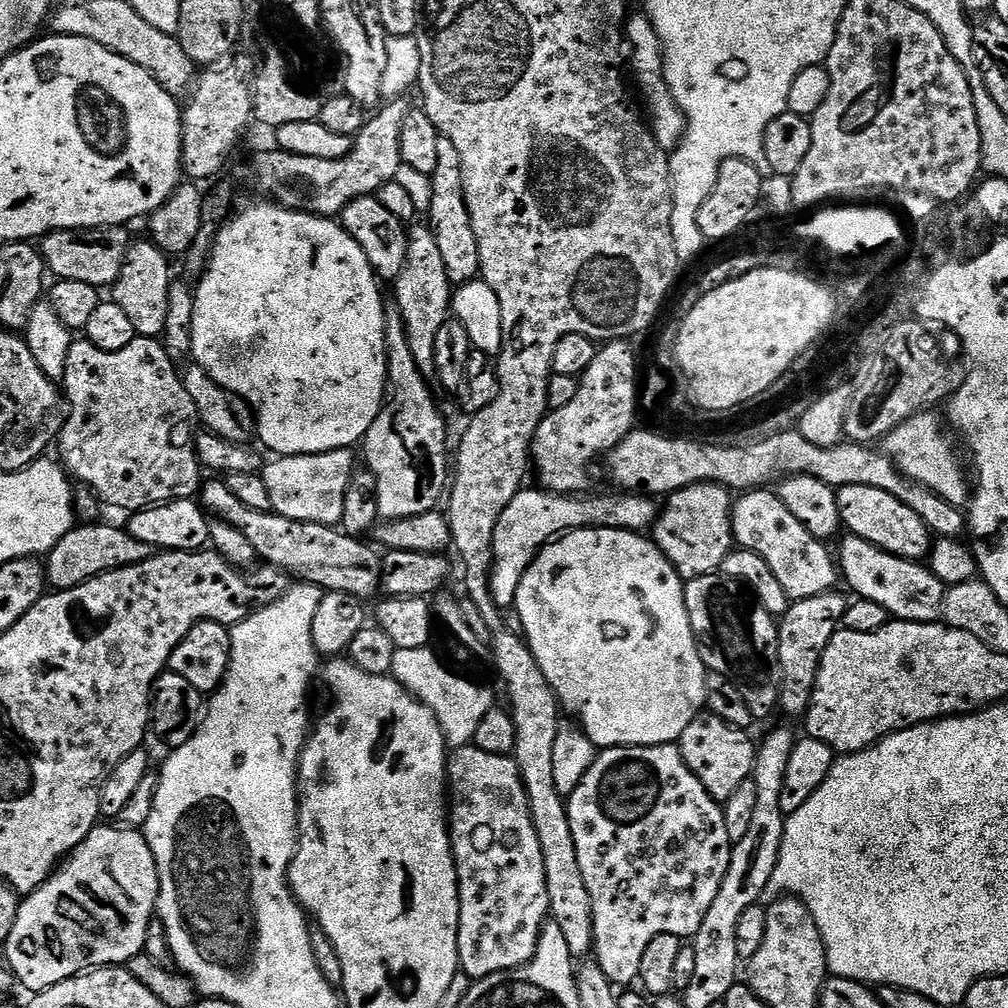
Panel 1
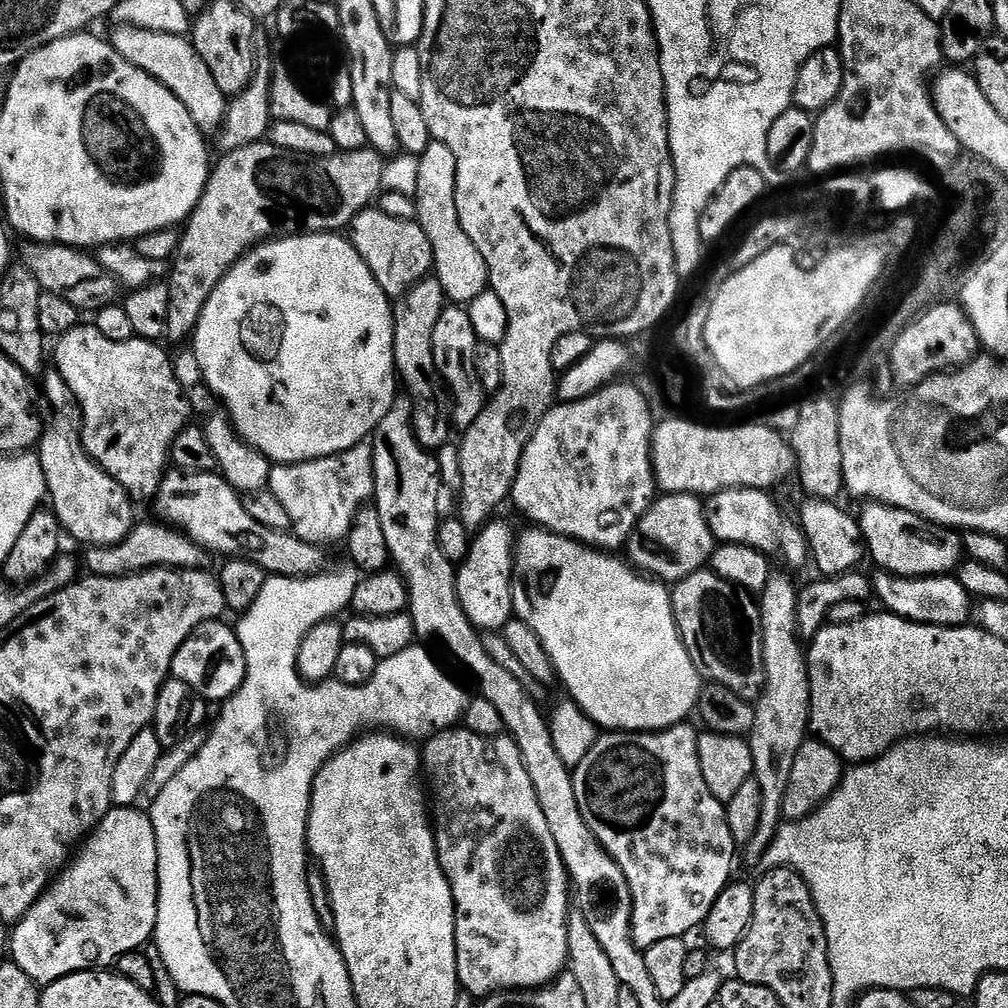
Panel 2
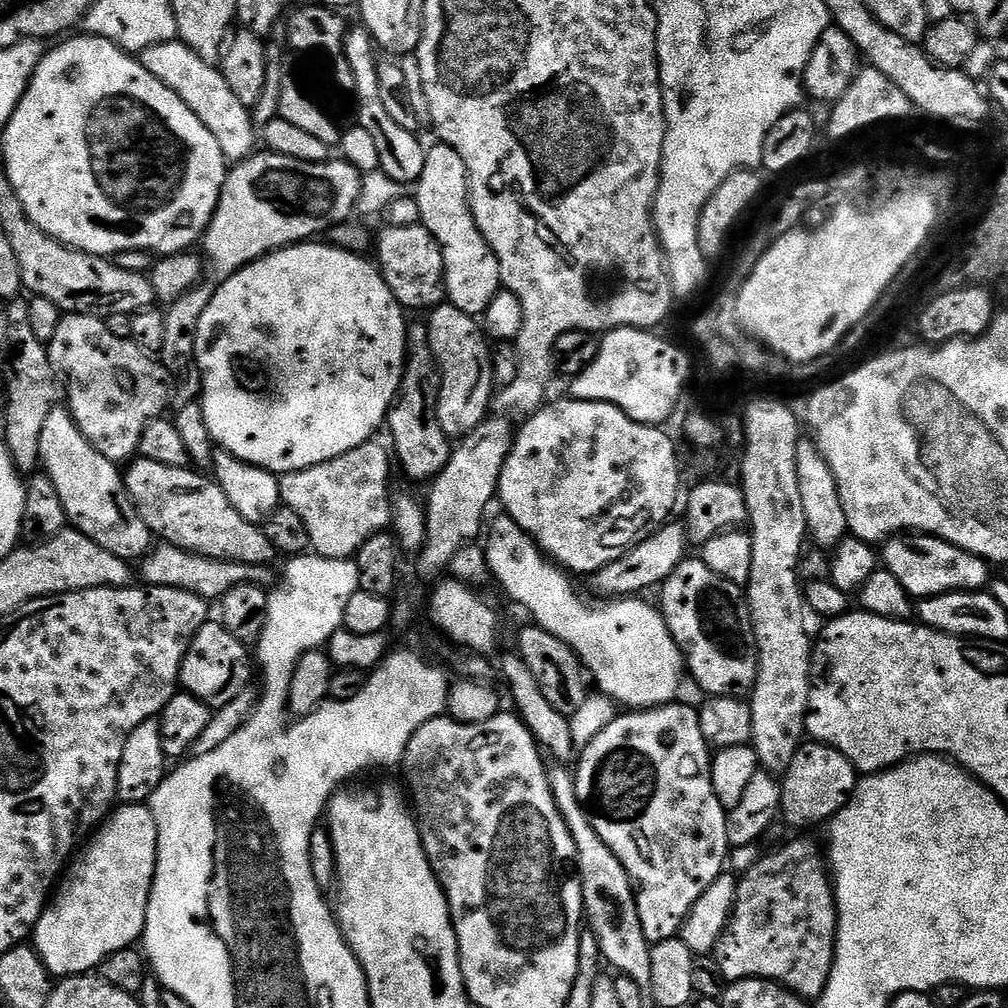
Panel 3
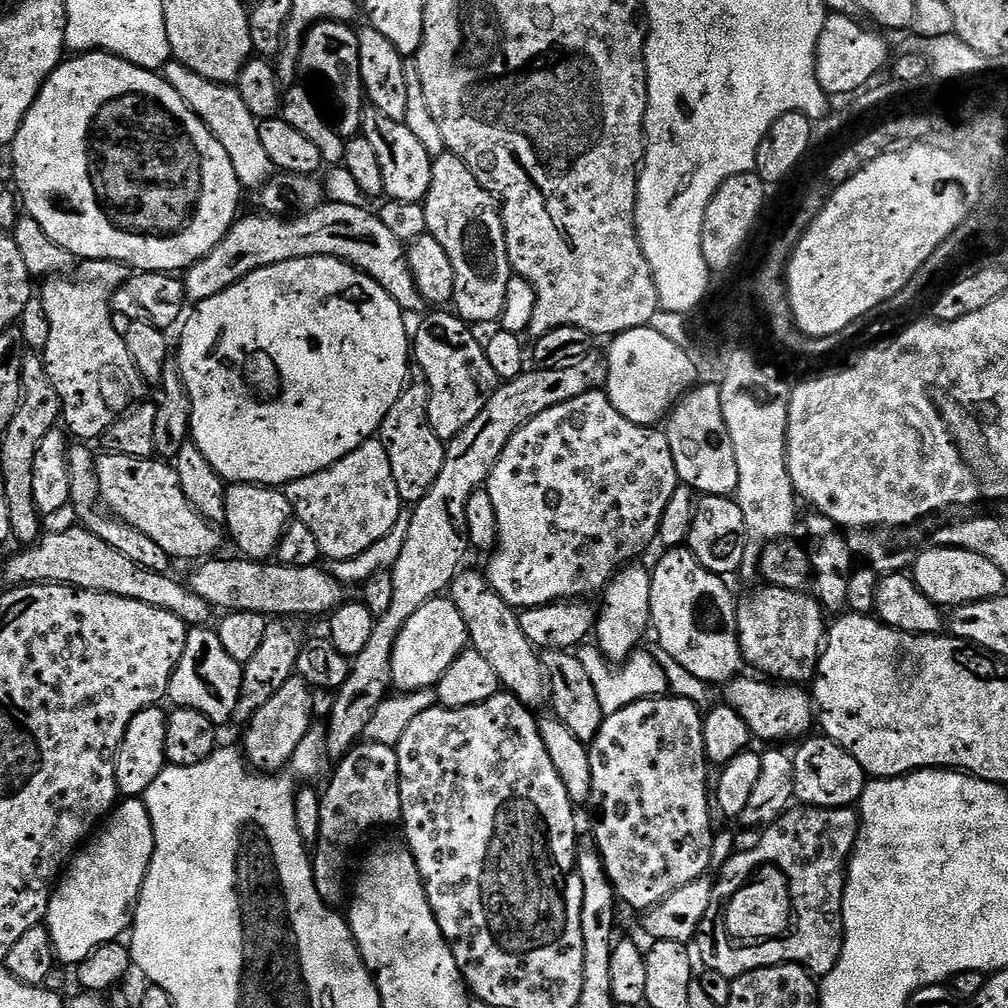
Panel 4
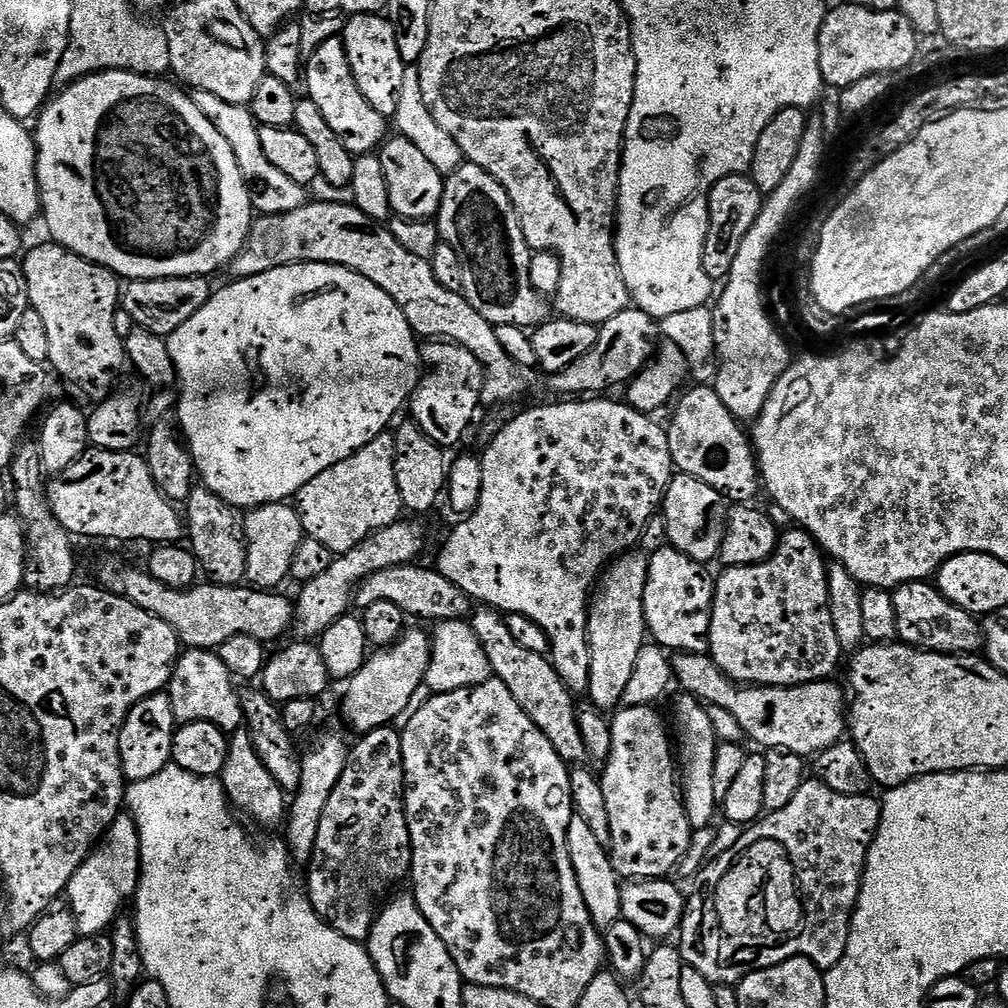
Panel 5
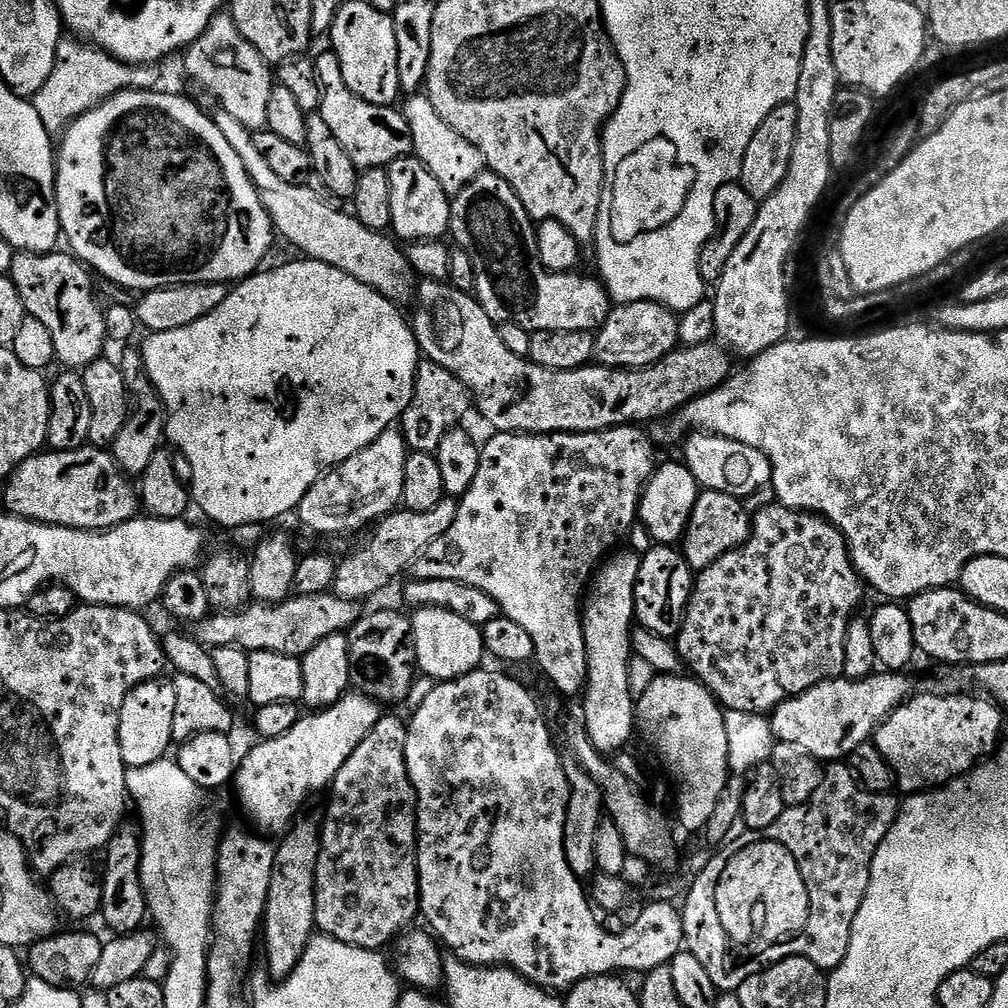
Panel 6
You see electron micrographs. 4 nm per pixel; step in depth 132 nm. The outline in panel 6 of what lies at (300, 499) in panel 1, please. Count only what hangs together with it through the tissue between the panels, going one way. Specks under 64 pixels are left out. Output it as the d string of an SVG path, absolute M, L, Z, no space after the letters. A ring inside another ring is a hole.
M393 426L382 434L378 434L378 438L374 438L374 442L370 442L370 446L366 446L362 450L358 450L358 454L346 458L346 462L329 468L324 475L318 478L318 482L314 482L314 486L310 486L306 498L302 498L298 509L298 517L300 516L301 522L310 531L322 532L326 536L340 536L343 532L356 532L359 528L366 527L365 529L367 529L369 526L375 525L402 501L402 478L406 474L406 458L409 451L408 443L404 441L404 433L399 427Z

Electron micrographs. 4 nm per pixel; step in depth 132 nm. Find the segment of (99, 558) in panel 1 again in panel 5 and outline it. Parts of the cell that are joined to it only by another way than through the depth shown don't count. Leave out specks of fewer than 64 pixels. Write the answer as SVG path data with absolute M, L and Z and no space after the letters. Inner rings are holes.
M415 563L394 566L390 570L378 570L378 574L370 574L355 590L354 604L363 610L374 606L374 602L394 602L405 617L417 616L420 620L468 620L474 611L474 602L465 592L458 590L450 578L428 568L416 568Z

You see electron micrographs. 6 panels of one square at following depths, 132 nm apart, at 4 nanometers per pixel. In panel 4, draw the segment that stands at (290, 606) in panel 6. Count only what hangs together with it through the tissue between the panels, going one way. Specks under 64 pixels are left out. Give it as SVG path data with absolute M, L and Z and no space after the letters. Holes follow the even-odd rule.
M75 526L61 532L45 531L35 544L21 547L4 564L4 580L8 586L25 584L69 584L71 588L85 588L95 592L114 594L138 602L146 602L158 610L166 610L189 626L204 626L214 614L214 608L189 588L187 583L175 580L167 572L156 573L138 565L131 558L104 542L90 530Z

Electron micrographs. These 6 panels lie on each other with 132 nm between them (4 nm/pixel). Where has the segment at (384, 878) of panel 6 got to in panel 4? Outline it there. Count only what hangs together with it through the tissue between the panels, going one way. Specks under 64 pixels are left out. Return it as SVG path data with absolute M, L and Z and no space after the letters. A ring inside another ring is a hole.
M373 740L361 742L337 764L340 765L328 789L323 789L320 797L320 839L315 843L311 857L312 877L318 894L333 906L340 906L344 900L344 867L348 864L348 851L367 832L384 828L387 824L399 825L404 811L400 797L398 754L393 745Z

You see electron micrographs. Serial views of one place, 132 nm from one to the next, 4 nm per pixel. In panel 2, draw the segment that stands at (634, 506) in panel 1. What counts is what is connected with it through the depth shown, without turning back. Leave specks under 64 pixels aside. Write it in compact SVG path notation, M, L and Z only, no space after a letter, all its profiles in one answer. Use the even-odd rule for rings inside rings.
M493 518L479 529L478 535L473 539L468 557L464 563L456 569L456 585L458 586L458 598L466 610L466 618L470 618L472 625L481 633L500 632L506 626L508 620L514 616L512 607L512 558L516 554L517 529L512 529L501 518Z

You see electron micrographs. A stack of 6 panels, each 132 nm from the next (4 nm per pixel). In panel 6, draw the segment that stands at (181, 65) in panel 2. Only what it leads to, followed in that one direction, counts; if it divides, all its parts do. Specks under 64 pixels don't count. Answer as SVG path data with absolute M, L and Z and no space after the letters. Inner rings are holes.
M217 107L215 111L214 119L218 130L226 134L226 142L230 142L238 158L242 158L242 166L246 166L248 177L260 192L272 219L272 227L279 235L281 232L309 261L316 260L334 266L338 272L350 274L350 278L358 278L361 285L381 292L397 305L404 306L407 300L409 303L413 299L412 267L408 264L407 255L399 248L401 245L391 235L362 226L362 222L358 222L351 211L339 212L334 205L327 204L312 186L282 182L282 178L270 170L266 158L262 158L258 146L254 146L254 133L242 126L242 122L238 122L238 118L234 118L225 108Z

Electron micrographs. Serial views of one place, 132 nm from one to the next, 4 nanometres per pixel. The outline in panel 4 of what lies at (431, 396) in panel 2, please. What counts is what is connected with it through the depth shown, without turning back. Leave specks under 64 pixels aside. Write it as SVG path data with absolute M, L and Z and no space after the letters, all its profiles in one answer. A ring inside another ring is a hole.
M409 383L404 393L390 406L390 414L382 422L378 438L386 446L386 454L390 458L390 470L394 470L394 482L398 485L398 494L405 505L415 506L426 494L430 494L430 486L438 482L438 474L442 474L445 441L434 434L434 426L430 426L430 389L427 383Z

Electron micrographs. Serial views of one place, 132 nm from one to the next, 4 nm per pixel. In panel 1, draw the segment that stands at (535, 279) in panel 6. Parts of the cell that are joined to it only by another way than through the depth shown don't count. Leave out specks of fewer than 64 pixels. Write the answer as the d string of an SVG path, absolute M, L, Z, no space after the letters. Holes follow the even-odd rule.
M443 138L438 142L438 166L434 166L431 179L433 194L426 216L430 221L434 238L438 238L438 246L446 262L446 274L450 274L453 286L469 284L480 276L478 238L474 234L474 226L470 226L470 210L466 206L462 186L462 158L458 158L454 142Z

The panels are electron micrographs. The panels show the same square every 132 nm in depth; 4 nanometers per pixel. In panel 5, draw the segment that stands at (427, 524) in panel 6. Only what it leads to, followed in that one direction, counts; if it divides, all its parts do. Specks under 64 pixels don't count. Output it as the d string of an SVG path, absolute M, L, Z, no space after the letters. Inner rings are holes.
M401 518L395 524L367 536L358 546L339 553L330 562L330 570L326 570L326 574L321 574L299 589L300 597L294 600L294 632L300 635L297 637L304 642L320 637L335 620L349 615L355 590L367 576L378 574L378 570L390 570L394 566L419 561L423 548L423 530L407 518Z

